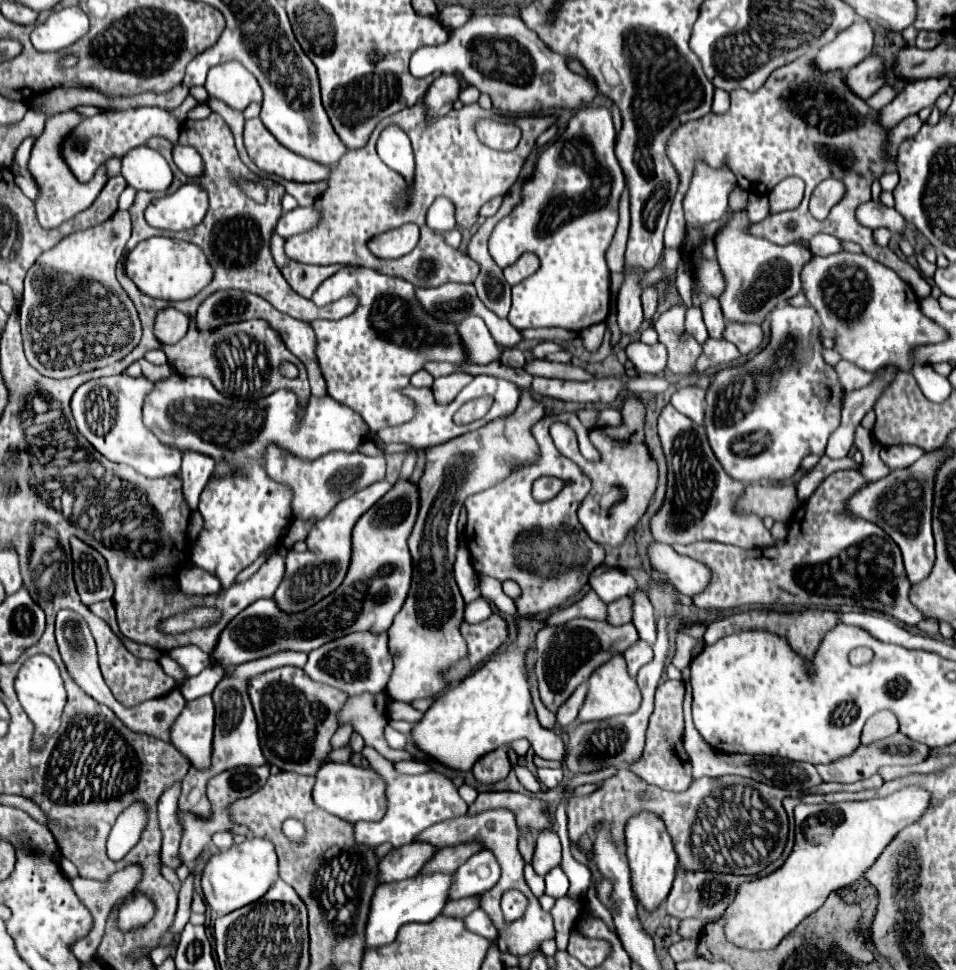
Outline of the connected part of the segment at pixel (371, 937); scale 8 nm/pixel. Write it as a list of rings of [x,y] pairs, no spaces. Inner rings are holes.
[[[430,874],[430,876],[416,876],[392,884],[382,884],[374,892],[374,900],[370,902],[370,916],[366,922],[366,950],[376,946],[392,944],[400,926],[410,922],[430,922],[434,920],[444,904],[448,902],[448,888],[452,884],[450,874]]]

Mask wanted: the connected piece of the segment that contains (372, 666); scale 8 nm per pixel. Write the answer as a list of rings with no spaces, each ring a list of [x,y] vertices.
[[[354,632],[346,634],[338,640],[330,640],[322,644],[322,648],[316,648],[308,654],[308,662],[304,666],[306,674],[322,684],[334,686],[348,696],[356,696],[362,692],[380,692],[386,688],[392,672],[392,656],[388,652],[388,636],[372,634],[372,632]]]

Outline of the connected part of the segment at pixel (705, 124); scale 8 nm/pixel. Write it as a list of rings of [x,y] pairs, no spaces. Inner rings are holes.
[[[808,56],[798,58],[792,64],[786,64],[782,68],[778,68],[776,72],[772,72],[768,76],[768,80],[764,82],[762,88],[758,88],[756,92],[748,92],[748,90],[734,90],[730,92],[730,100],[732,106],[726,114],[716,116],[716,114],[706,114],[700,120],[692,120],[682,124],[670,138],[668,142],[668,158],[672,160],[672,164],[676,166],[678,174],[680,174],[680,186],[676,192],[676,198],[672,202],[672,212],[670,212],[670,220],[668,220],[668,238],[666,238],[666,248],[678,248],[680,246],[680,236],[682,236],[682,228],[684,228],[684,212],[682,212],[682,198],[688,190],[696,160],[702,160],[706,164],[712,164],[712,168],[722,168],[724,164],[734,172],[734,176],[738,178],[738,186],[748,190],[748,192],[770,192],[782,178],[788,176],[798,176],[806,182],[806,192],[804,192],[804,200],[798,208],[785,211],[778,214],[769,215],[763,221],[757,224],[751,224],[748,232],[753,236],[762,236],[772,240],[774,244],[788,244],[792,240],[810,240],[814,234],[818,232],[826,232],[832,234],[840,240],[852,240],[856,244],[862,246],[864,254],[874,258],[876,262],[892,268],[902,280],[906,280],[918,298],[926,298],[930,296],[930,284],[922,278],[922,274],[912,268],[908,262],[900,260],[890,248],[882,248],[878,244],[874,244],[872,238],[872,230],[858,224],[858,220],[854,218],[854,210],[858,204],[870,200],[870,184],[874,178],[882,176],[882,172],[886,172],[888,164],[884,160],[884,146],[886,146],[886,136],[888,132],[884,128],[878,126],[876,122],[876,112],[872,108],[868,108],[868,104],[864,100],[860,100],[858,96],[854,96],[846,84],[844,78],[838,72],[830,72],[830,74],[820,74],[814,72],[812,66],[808,66]],[[826,178],[836,178],[846,186],[846,192],[842,196],[842,200],[830,210],[830,216],[824,222],[818,222],[816,218],[810,216],[808,212],[808,200],[810,200],[810,192]]]

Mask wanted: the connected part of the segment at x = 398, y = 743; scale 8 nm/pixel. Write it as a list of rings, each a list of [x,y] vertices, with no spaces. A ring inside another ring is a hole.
[[[386,726],[384,738],[386,738],[388,746],[390,746],[390,748],[396,748],[396,750],[398,750],[398,748],[404,748],[404,746],[408,744],[408,736],[402,734],[402,732],[398,732],[398,730],[394,730],[392,726]]]

